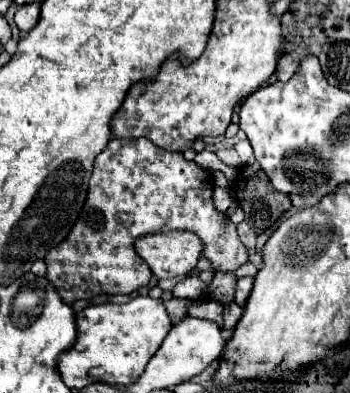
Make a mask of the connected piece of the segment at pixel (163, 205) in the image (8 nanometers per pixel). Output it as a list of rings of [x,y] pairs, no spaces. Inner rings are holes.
[[[111,138],[95,158],[87,200],[67,238],[45,256],[47,278],[67,304],[97,294],[131,294],[149,284],[147,262],[135,252],[135,240],[155,232],[191,230],[207,244],[207,258],[215,270],[235,272],[249,260],[237,238],[237,226],[213,204],[215,178],[209,170],[185,160],[179,152],[155,148],[151,140]],[[167,176],[167,178],[151,178]],[[157,180],[161,186],[153,186]]]

